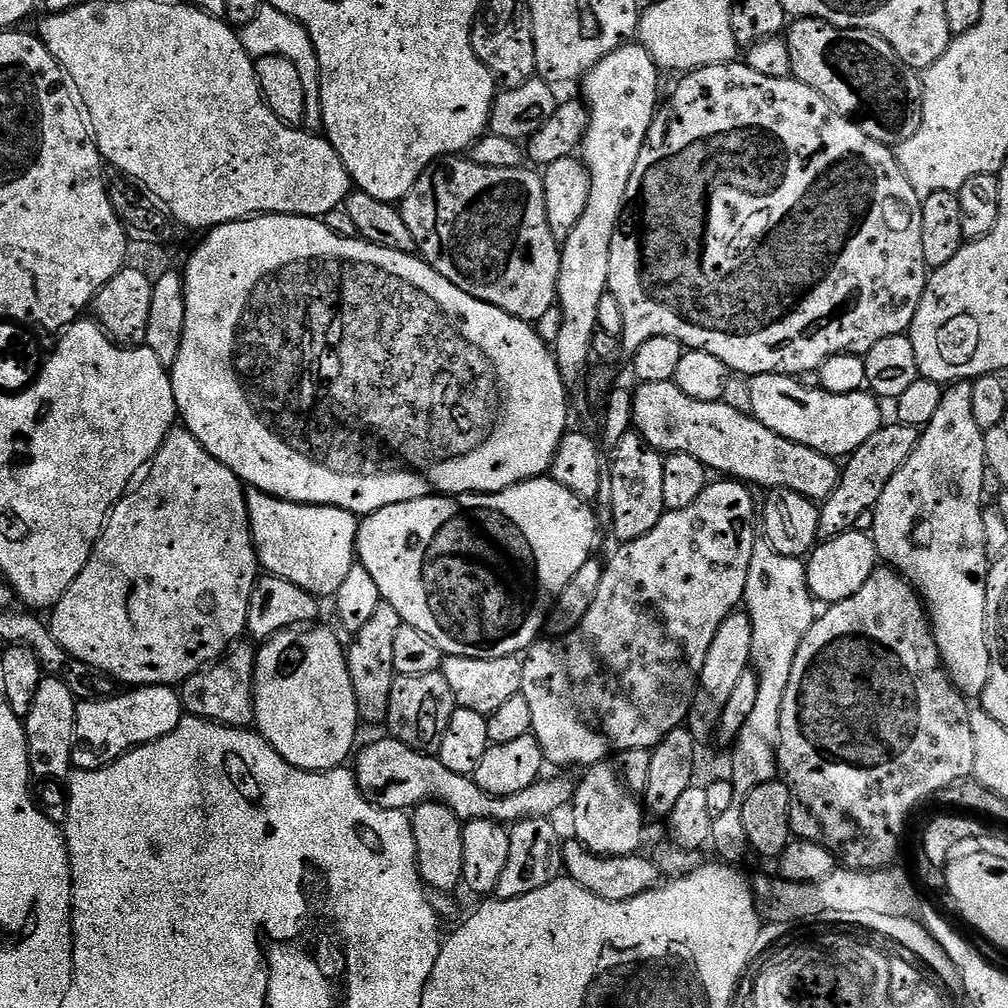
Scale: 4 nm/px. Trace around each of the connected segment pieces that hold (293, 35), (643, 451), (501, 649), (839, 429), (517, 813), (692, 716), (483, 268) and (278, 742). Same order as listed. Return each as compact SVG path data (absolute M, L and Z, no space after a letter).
M265 3L258 18L254 22L250 22L250 26L246 26L239 33L239 37L242 46L253 58L285 56L290 62L294 62L298 74L302 74L302 90L306 90L306 114L303 127L310 132L323 133L322 74L318 66L318 54L314 50L314 42L308 31L294 18L290 18L290 14L282 14L282 10L274 10L274 6Z
M635 430L626 433L625 437L618 442L614 455L616 461L612 460L610 464L610 507L612 508L610 530L620 542L642 538L642 534L650 534L650 530L658 526L666 511L662 498L664 456Z
M542 475L535 476L532 480L524 480L501 492L481 492L467 496L433 494L410 502L391 504L372 512L360 520L360 533L356 535L356 555L358 562L370 572L378 585L383 603L394 606L403 623L414 626L414 630L422 630L422 634L430 634L430 638L438 642L445 656L506 658L527 653L545 631L549 611L556 603L556 598L562 594L566 582L570 582L570 578L578 574L584 563L593 559L592 547L596 544L596 528L598 529L597 513L589 501L578 498L578 494L566 490L566 486L562 486L557 480Z
M758 374L748 380L750 402L752 403L751 415L756 417L766 430L774 430L774 434L782 434L782 438L790 438L790 442L798 442L802 446L810 446L810 450L818 450L822 454L833 458L847 458L882 427L880 420L881 401L873 396L871 391L861 390L850 394L830 394L819 386L807 388L799 384L799 379L791 376L777 376L776 374Z
M385 736L384 739L368 745L360 754L357 753L357 758L356 764L354 762L356 780L359 782L364 796L372 804L378 805L380 809L415 808L424 801L439 802L449 807L459 818L495 818L498 823L511 826L526 818L555 817L554 814L559 808L567 809L571 805L574 795L573 781L570 782L564 777L567 775L556 774L553 780L540 778L536 783L526 786L520 793L494 799L480 789L476 781L470 776L460 775L446 768L437 755L415 751L412 747L398 742L391 736Z
M747 611L731 612L722 622L714 642L710 642L710 651L706 654L706 662L702 666L700 681L694 694L694 702L688 711L686 727L697 741L711 737L722 718L722 710L726 710L726 702L734 691L734 686L742 679L742 674L749 671L753 663L752 643L754 642L754 626L750 622Z
M457 154L436 160L420 175L418 182L399 205L402 218L416 243L416 252L442 278L454 282L474 298L498 306L519 320L535 322L546 310L557 307L556 291L560 273L561 241L550 230L546 218L544 177L531 167L498 170L478 166Z
M297 626L282 629L263 641L256 648L254 670L255 727L267 738L270 746L298 770L325 772L347 765L348 755L353 755L356 731L362 728L358 714L358 702L354 686L350 682L350 670L345 645L328 628Z

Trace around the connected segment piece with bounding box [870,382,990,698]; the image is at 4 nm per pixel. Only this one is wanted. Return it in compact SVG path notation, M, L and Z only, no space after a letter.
M957 382L944 388L942 403L938 405L934 418L924 425L910 458L906 458L898 474L886 482L886 490L882 490L882 498L878 498L874 509L874 526L870 535L876 543L877 557L887 567L899 572L923 601L950 682L961 695L979 698L990 678L990 650L986 650L984 633L990 557L986 550L986 533L982 531L986 507L985 429L974 422L971 389L968 382Z

